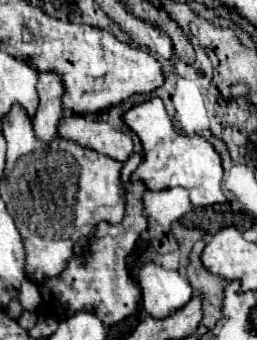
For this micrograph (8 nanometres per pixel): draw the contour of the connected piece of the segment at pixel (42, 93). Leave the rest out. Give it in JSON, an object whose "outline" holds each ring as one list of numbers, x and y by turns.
{"outline":[[57,73,39,75,39,81,37,81,39,107,33,117,33,131,35,131,35,137,43,143,49,143,53,137,57,137,57,123,63,117,63,107,61,107,63,91,65,89]]}

